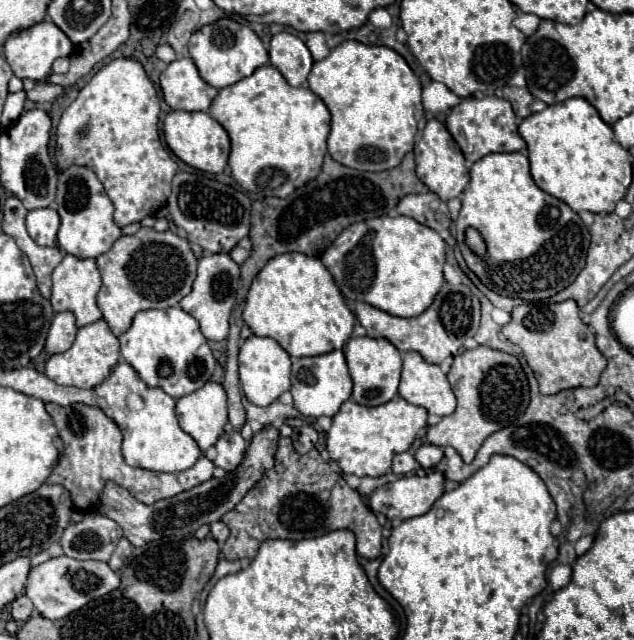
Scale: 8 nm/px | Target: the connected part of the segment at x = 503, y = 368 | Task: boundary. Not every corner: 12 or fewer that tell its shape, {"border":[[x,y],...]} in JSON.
{"border":[[487,346],[455,356],[457,408],[427,428],[469,464],[487,436],[529,406],[515,356]]}

